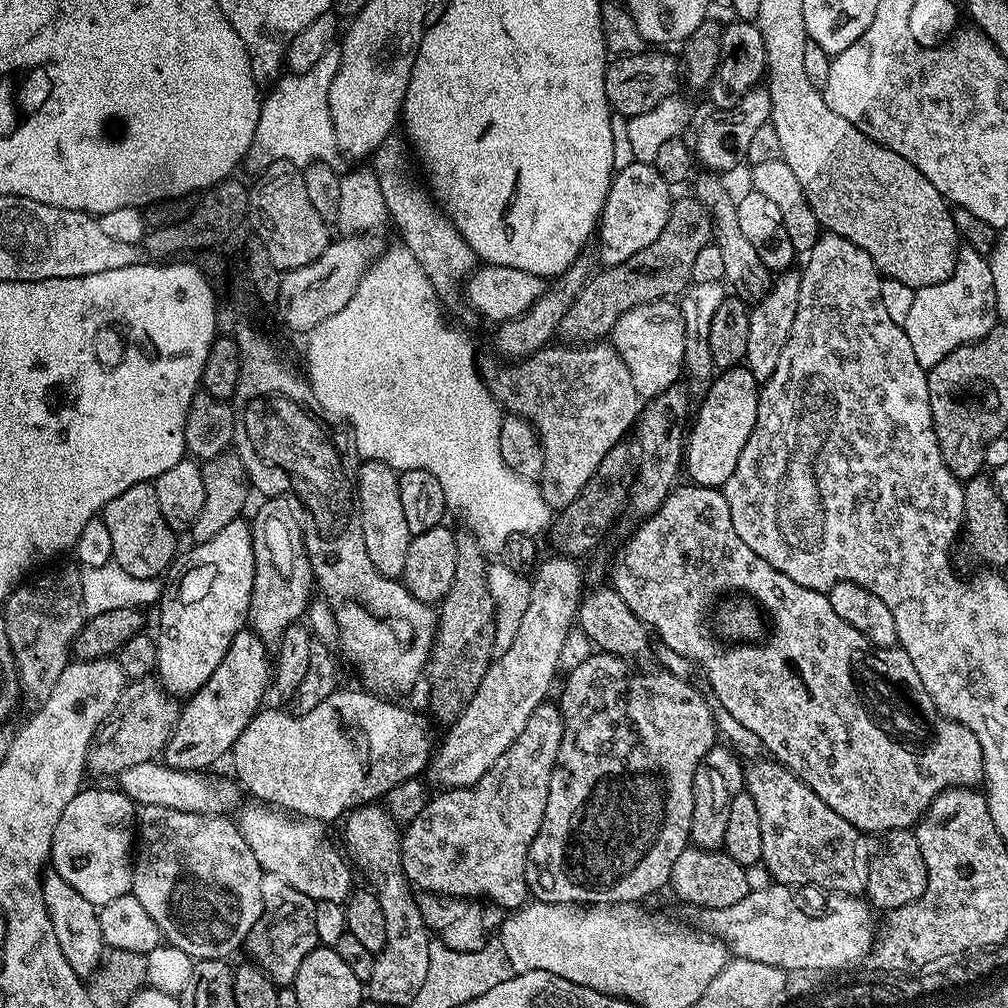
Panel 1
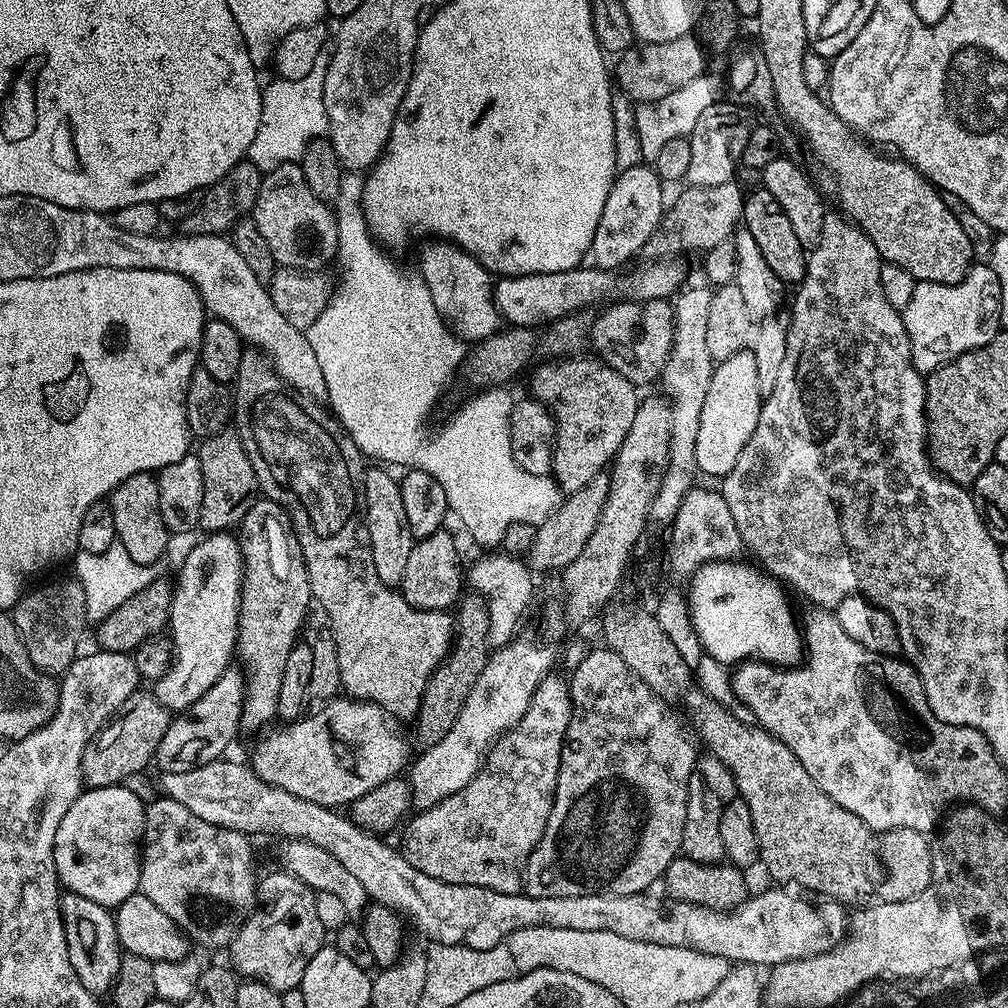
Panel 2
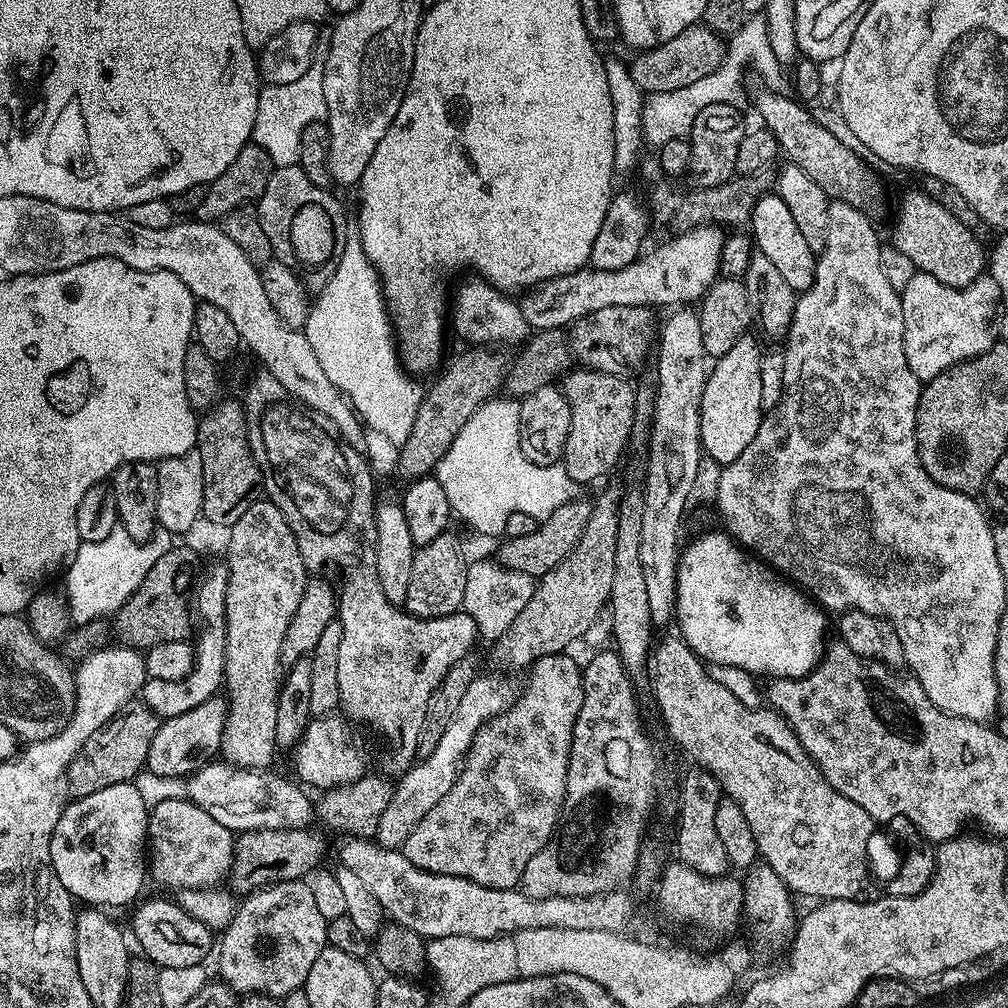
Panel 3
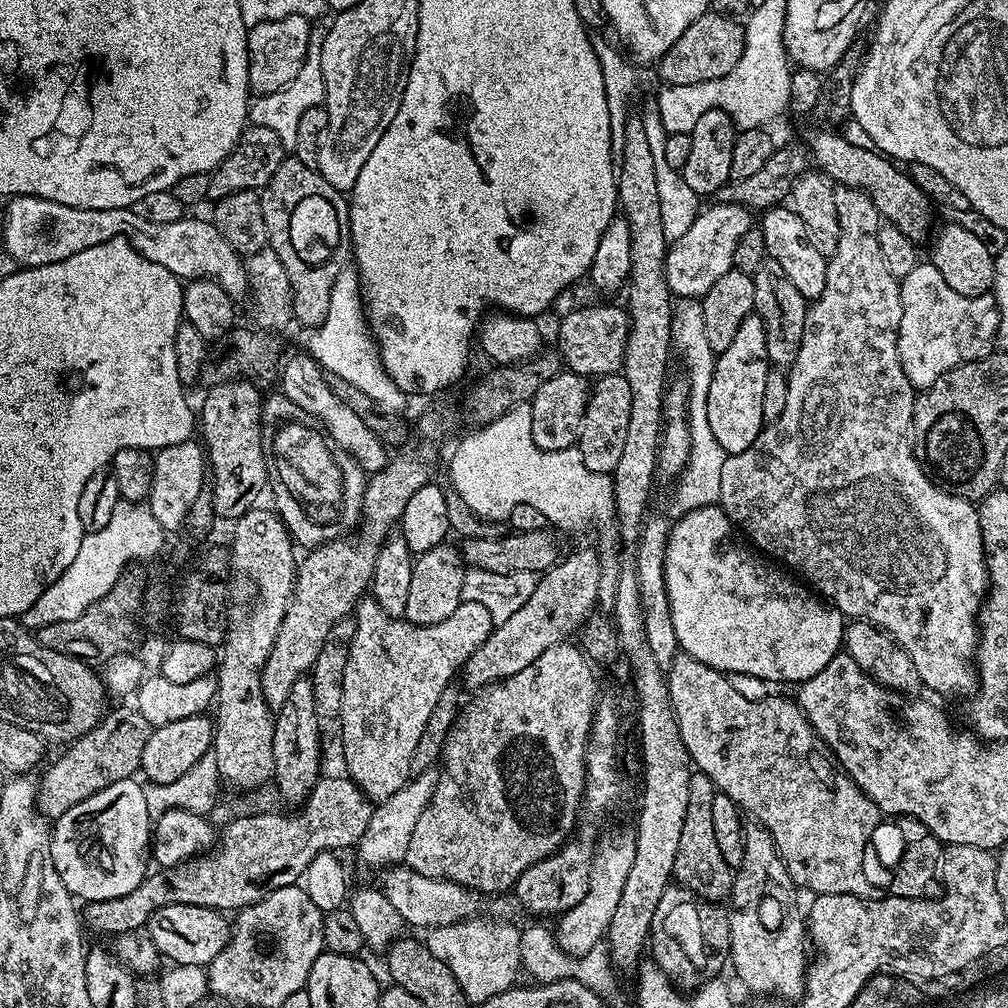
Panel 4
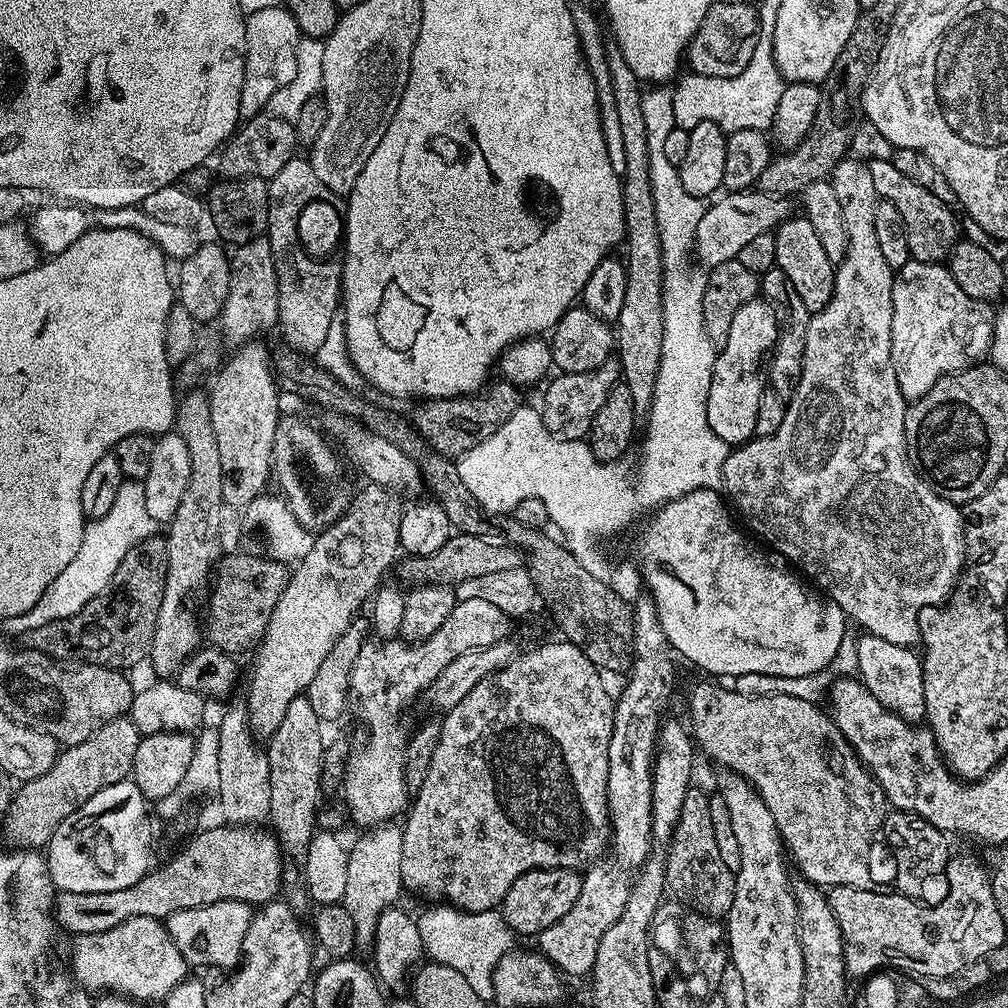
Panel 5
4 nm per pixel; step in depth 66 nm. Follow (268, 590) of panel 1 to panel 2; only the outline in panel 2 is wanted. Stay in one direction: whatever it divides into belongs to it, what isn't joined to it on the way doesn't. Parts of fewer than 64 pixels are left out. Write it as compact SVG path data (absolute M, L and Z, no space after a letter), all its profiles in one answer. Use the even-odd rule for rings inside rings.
M267 498L257 499L238 525L238 539L244 555L244 581L240 591L236 651L246 677L240 727L245 733L247 731L259 733L277 719L278 693L282 687L286 657L290 654L293 645L298 642L299 636L296 635L299 634L300 627L308 616L308 607L313 607L314 601L300 543L296 537L296 531L292 528L292 519L289 518L282 505Z

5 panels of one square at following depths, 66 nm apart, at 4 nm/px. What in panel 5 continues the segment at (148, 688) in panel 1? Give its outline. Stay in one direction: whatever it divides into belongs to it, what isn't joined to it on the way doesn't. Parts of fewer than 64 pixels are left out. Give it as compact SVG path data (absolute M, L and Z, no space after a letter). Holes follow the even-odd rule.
M119 716L102 730L94 730L86 742L69 744L57 755L54 766L33 780L25 780L15 789L3 817L4 836L9 845L20 850L40 850L50 842L54 830L74 810L82 807L98 790L106 790L106 786L114 786L114 782L129 779L134 766L134 754L138 750L141 733L138 726L128 716Z

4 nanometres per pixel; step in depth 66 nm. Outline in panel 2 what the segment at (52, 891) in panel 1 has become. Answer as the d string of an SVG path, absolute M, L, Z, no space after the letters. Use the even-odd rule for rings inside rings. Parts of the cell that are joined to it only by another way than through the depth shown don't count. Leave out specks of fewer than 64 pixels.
M65 891L60 898L60 917L64 923L66 936L66 954L70 954L70 966L74 966L74 974L78 974L78 982L86 986L93 994L107 993L119 974L122 949L116 934L116 920L109 909L98 902L90 902L90 898L82 898L82 894Z

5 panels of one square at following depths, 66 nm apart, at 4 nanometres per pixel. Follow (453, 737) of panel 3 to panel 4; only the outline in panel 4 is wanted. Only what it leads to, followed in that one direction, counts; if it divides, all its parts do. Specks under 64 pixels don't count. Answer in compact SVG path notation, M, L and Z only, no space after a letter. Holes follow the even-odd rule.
M435 771L417 772L398 794L381 800L372 809L372 817L366 826L366 834L362 834L360 843L355 845L354 852L368 868L387 870L393 866L404 864L406 850L410 850L410 837L414 834L414 826L418 826L418 818L422 818L422 810L430 802L436 789L438 776Z

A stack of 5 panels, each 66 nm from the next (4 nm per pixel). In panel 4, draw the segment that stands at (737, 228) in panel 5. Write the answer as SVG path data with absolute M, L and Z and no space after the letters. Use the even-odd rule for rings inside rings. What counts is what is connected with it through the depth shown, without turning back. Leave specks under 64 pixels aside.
M719 202L713 204L713 208L705 207L700 215L694 218L694 226L690 226L690 230L686 230L686 234L682 234L677 240L671 241L667 250L664 266L665 280L673 297L703 298L710 290L710 286L714 286L714 282L718 282L718 278L722 278L722 274L733 271L734 250L738 246L738 242L742 242L742 234L746 234L754 226L753 213L740 204Z

